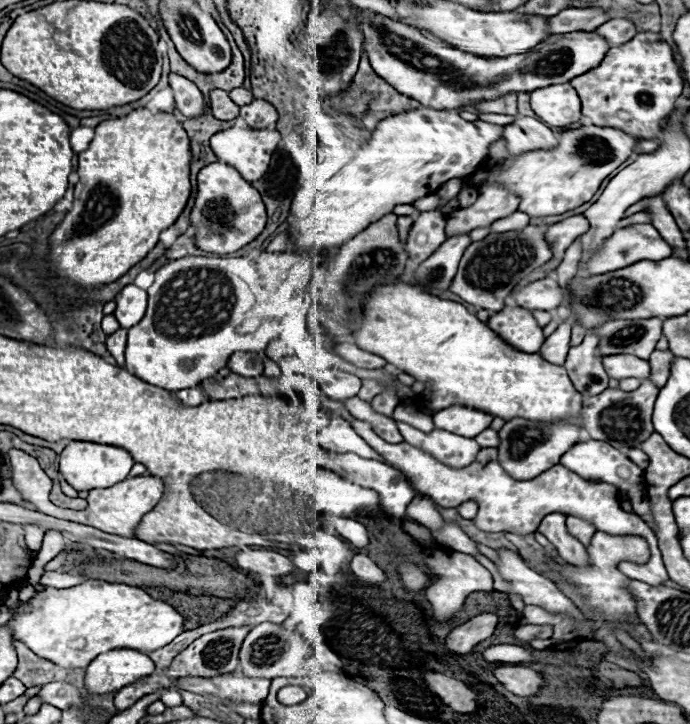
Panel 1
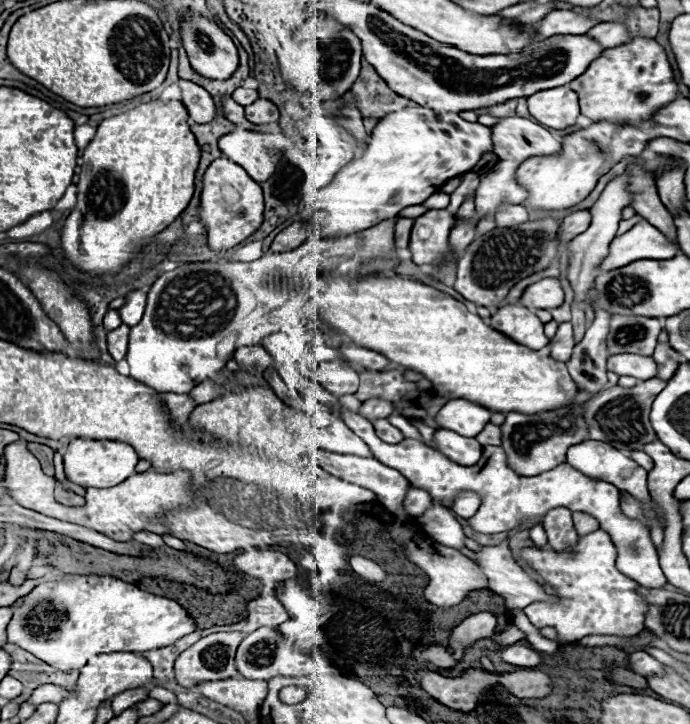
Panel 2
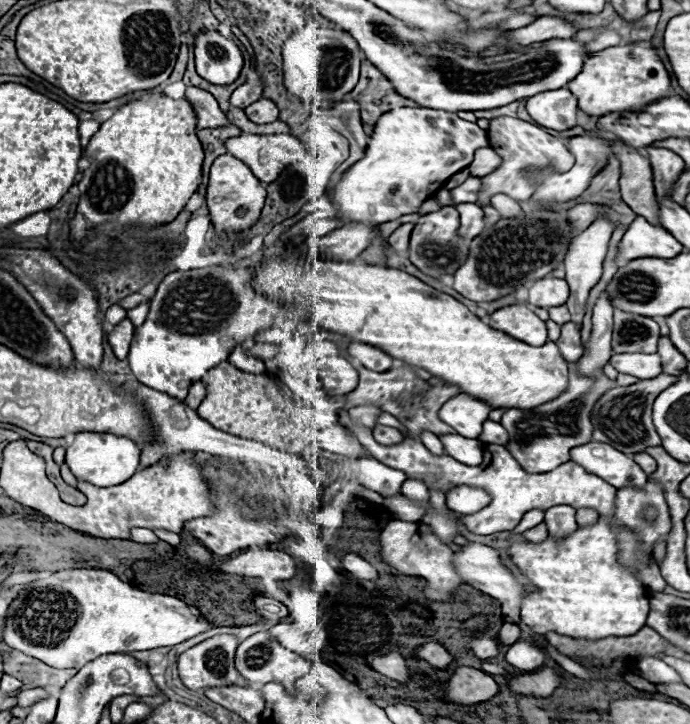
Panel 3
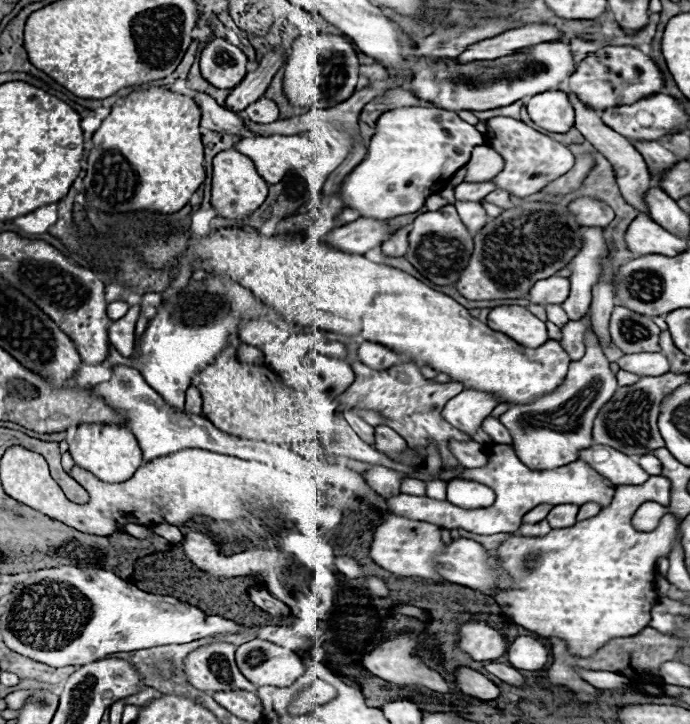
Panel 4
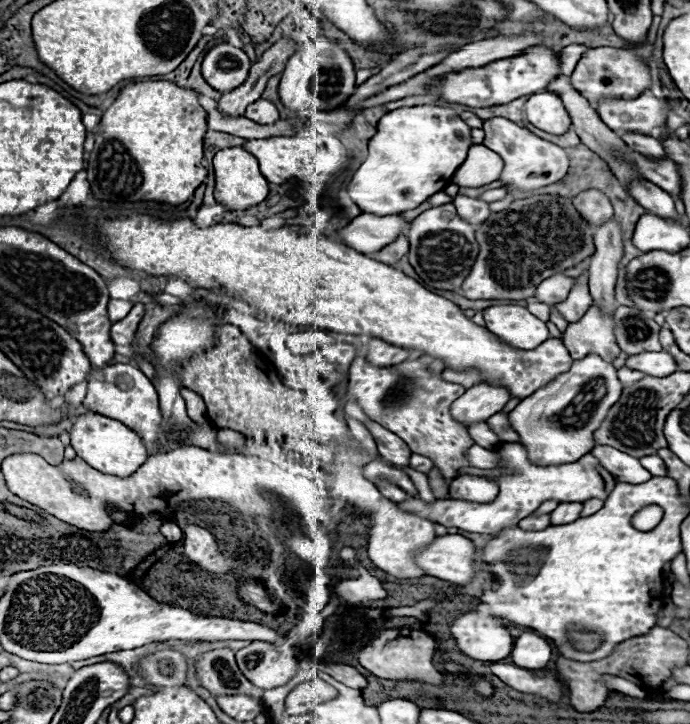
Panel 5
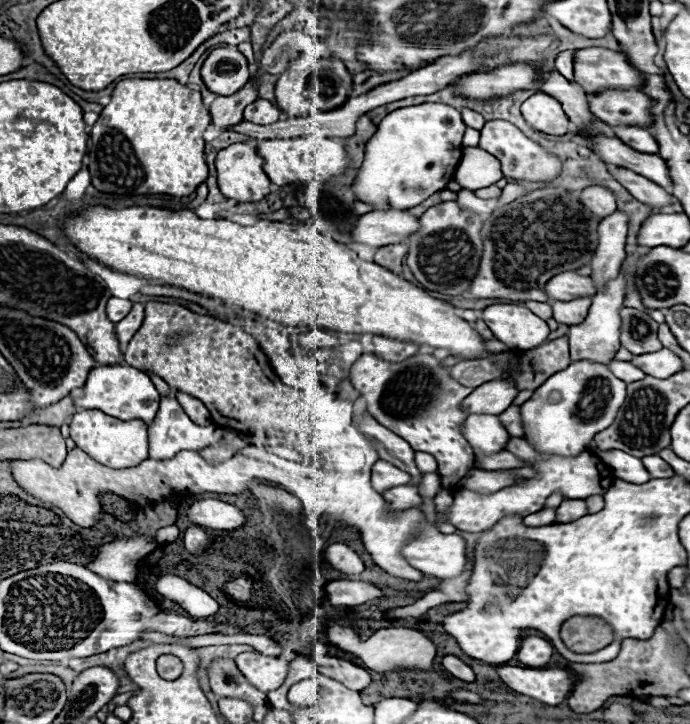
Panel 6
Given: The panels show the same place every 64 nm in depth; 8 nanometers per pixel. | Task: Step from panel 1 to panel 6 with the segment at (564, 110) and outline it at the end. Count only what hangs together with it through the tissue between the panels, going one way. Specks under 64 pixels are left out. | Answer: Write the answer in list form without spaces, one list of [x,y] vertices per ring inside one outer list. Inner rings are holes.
[[[540,90],[522,104],[522,116],[534,130],[554,136],[566,134],[570,126],[570,120],[564,114],[560,102]]]

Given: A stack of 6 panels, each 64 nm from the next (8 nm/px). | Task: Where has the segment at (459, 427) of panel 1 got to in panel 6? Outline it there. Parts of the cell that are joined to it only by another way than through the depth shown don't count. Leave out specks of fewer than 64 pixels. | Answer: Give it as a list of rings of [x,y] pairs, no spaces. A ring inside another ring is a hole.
[[[496,378],[496,380],[476,386],[472,390],[472,394],[468,394],[468,398],[464,398],[464,402],[460,404],[460,410],[464,410],[464,414],[468,414],[468,416],[472,416],[472,414],[496,416],[512,404],[516,394],[518,394],[518,390],[512,380]]]

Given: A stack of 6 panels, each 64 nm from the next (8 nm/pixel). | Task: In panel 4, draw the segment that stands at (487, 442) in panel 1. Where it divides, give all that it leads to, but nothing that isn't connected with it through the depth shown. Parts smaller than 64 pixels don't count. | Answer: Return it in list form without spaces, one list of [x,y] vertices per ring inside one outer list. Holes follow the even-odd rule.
[[[486,418],[482,424],[482,430],[490,436],[492,442],[496,444],[512,444],[512,436],[506,430],[506,426],[498,418]]]

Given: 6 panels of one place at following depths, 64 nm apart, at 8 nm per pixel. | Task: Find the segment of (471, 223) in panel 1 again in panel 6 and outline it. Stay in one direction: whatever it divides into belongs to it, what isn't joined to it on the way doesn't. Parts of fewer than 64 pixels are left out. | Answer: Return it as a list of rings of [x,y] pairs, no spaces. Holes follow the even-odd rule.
[[[488,120],[484,124],[484,128],[480,130],[480,148],[488,150],[490,154],[494,154],[500,162],[502,162],[502,172],[506,178],[514,178],[516,182],[552,182],[552,178],[556,178],[556,174],[560,174],[562,170],[562,162],[556,154],[548,152],[544,146],[540,146],[538,142],[530,140],[522,130],[518,130],[516,126],[512,126],[510,122],[504,120]]]

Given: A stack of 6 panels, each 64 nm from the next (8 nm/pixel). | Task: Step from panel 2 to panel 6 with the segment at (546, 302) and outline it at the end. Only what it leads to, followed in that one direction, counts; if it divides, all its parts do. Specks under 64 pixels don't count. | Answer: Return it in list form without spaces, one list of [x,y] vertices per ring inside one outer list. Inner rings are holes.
[[[562,272],[556,274],[544,286],[544,294],[548,294],[548,304],[564,298],[576,298],[578,294],[594,296],[594,284],[590,276],[578,276],[576,272]]]

